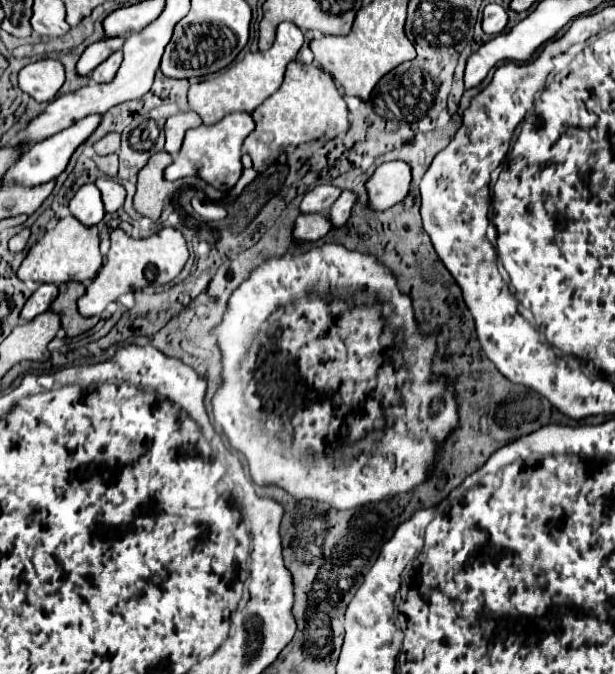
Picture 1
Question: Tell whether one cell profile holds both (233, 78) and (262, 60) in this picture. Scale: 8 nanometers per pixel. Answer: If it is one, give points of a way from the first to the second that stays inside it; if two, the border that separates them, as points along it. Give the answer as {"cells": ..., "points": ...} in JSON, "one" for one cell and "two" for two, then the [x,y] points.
{"cells":"one","points":[[244,69]]}

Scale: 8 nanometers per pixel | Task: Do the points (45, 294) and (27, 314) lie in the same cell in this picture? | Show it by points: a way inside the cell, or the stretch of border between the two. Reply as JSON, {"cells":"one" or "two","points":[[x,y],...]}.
{"cells":"one","points":[[34,299]]}

